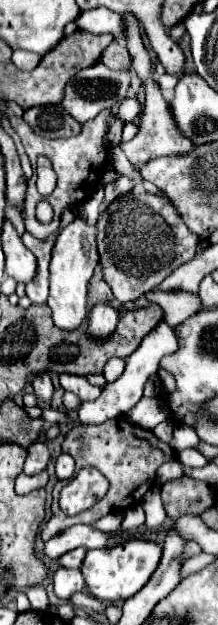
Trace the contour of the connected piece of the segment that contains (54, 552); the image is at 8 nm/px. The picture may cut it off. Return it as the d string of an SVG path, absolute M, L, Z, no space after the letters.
M76 524L76 526L70 526L66 528L64 532L56 534L54 538L50 538L46 542L46 548L44 548L44 554L50 556L50 558L58 558L74 548L106 548L108 546L108 540L112 538L110 532L102 532L98 528L92 528L88 524Z

